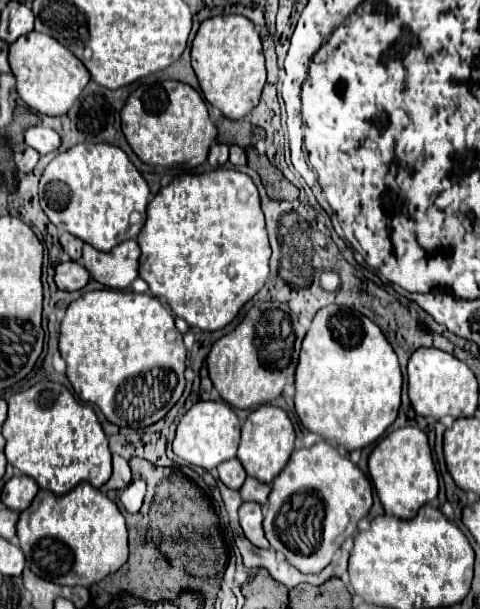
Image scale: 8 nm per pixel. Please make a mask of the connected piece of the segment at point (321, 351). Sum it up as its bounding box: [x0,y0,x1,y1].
[295,305,401,451]

